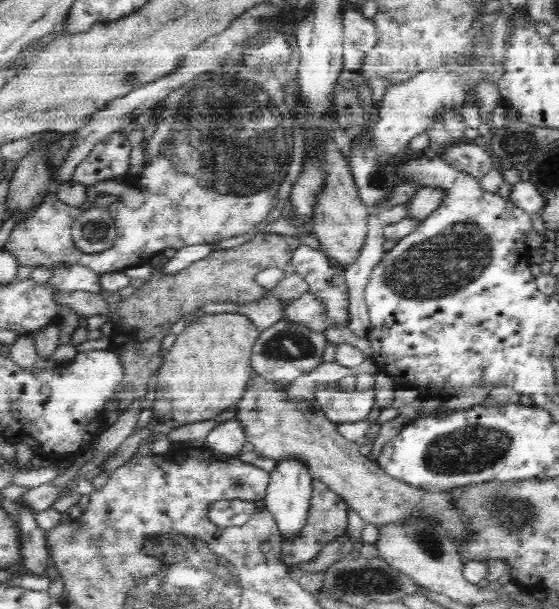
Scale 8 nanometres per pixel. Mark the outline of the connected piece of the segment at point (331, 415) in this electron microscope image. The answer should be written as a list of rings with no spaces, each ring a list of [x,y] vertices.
[[[335,384],[321,385],[312,397],[323,409],[327,420],[336,424],[365,421],[376,408],[375,390],[343,390]]]

